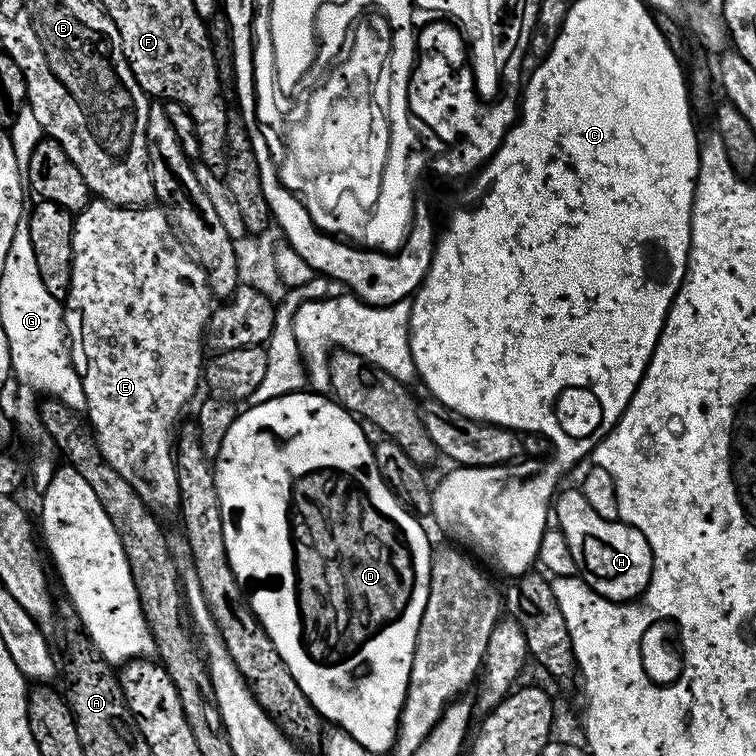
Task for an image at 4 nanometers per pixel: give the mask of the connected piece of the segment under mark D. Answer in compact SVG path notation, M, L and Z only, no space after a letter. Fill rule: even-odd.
M289 390L285 396L275 396L261 404L252 404L245 412L243 409L236 415L230 430L226 430L226 438L222 438L220 452L214 459L216 489L222 510L222 538L226 542L228 561L248 601L248 607L274 642L282 662L286 662L302 694L306 694L308 701L329 725L341 728L368 753L376 754L387 748L389 751L396 738L396 725L400 722L400 711L408 693L418 626L422 622L430 590L430 562L434 544L433 541L428 541L428 536L420 525L423 523L400 505L389 488L382 469L376 465L373 441L368 441L367 434L360 429L361 421L343 404L325 396L319 396L316 392ZM356 528L372 528L372 532L356 532Z

